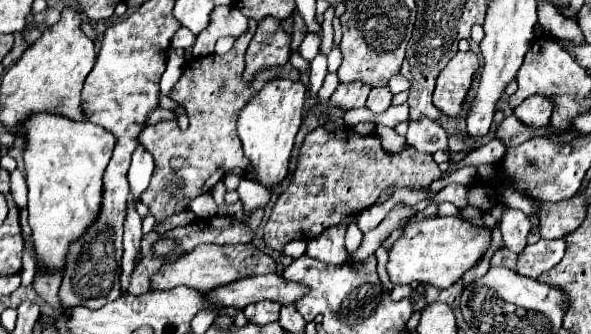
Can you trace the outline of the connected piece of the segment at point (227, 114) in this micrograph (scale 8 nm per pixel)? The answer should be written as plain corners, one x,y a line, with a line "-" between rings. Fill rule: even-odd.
244,34
234,42
234,46
228,54
192,58
184,66
180,80
174,84
174,88
170,90
168,96
186,108
186,112
190,116
190,126
186,130
173,131
169,121
162,121
162,125
161,122
146,125
146,128
142,130
140,144
152,154
156,168
154,168
150,186
140,196
140,202
150,208
150,214
154,214
158,222
170,214
186,210
188,204
196,196
210,192
214,188
214,184
218,180
222,180
229,171
234,168
244,170
250,164
243,153
242,142
236,134
238,112
268,80
274,80
274,78
298,80
300,78
300,72
296,72
294,66
290,66
290,62
286,62
282,66
258,70
258,74
254,76
252,82
244,82
244,78
242,78
244,64
246,64
244,54
246,54
250,40
252,40
252,34
-
230,150
236,150
236,154
230,154
-
178,176
184,180
184,188
182,190
170,188
166,192
166,186
170,184
170,180
174,180

